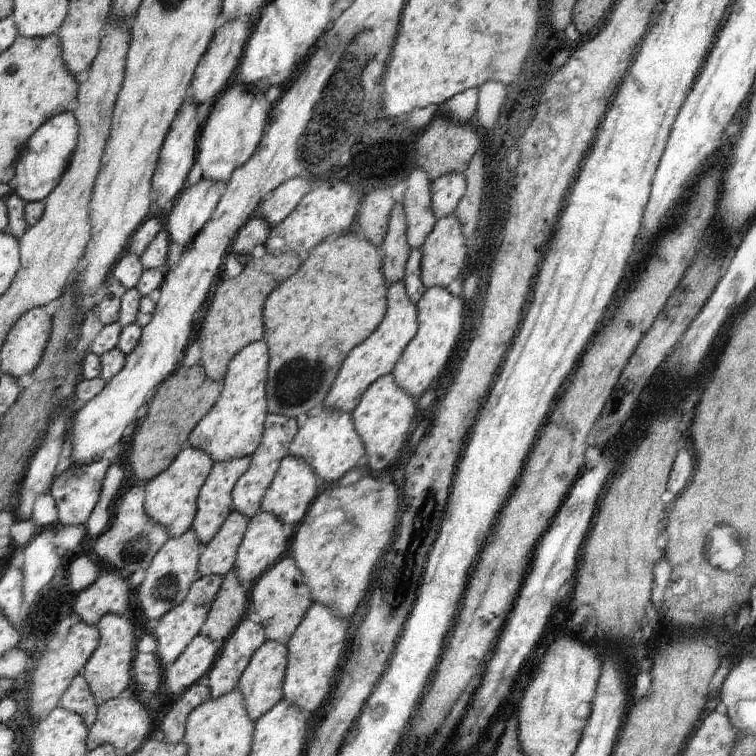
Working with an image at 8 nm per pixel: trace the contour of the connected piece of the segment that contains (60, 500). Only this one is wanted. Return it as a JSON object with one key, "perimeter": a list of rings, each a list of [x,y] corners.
{"perimeter":[[[103,458],[93,461],[89,464],[77,464],[75,462],[65,471],[54,479],[50,494],[56,500],[59,518],[58,526],[83,526],[87,524],[87,518],[91,516],[91,512],[95,510],[99,496],[101,496],[101,488],[103,488],[103,480],[107,476],[111,462]]]}

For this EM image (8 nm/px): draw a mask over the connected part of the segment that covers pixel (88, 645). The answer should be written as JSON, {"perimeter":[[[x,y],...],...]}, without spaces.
{"perimeter":[[[85,621],[75,623],[68,632],[67,638],[57,651],[45,650],[35,656],[36,668],[32,678],[33,686],[29,688],[27,702],[31,704],[31,712],[35,718],[47,718],[49,710],[55,709],[60,704],[61,697],[72,686],[76,676],[83,674],[89,659],[100,646],[100,630]]]}

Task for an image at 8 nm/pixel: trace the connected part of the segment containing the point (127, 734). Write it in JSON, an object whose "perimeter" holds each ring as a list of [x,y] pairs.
{"perimeter":[[[116,698],[99,706],[97,722],[90,728],[88,750],[94,751],[104,744],[112,744],[118,751],[133,755],[147,741],[147,734],[151,732],[151,715],[147,706],[139,704],[137,700]]]}

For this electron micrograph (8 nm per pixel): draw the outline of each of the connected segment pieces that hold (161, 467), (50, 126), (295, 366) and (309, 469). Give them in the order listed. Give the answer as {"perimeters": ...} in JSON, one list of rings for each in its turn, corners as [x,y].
{"perimeters":[[[[201,366],[181,367],[160,384],[154,399],[147,404],[148,412],[131,431],[133,472],[142,484],[164,473],[188,445],[193,429],[207,416],[224,391],[224,380],[213,380]]],[[[73,111],[54,116],[47,123],[43,124],[32,138],[29,139],[24,152],[16,166],[15,189],[23,200],[28,202],[26,206],[26,219],[30,226],[35,226],[46,211],[45,200],[59,186],[64,178],[65,171],[72,162],[74,152],[80,135],[80,124]]],[[[345,233],[339,237],[331,238],[322,242],[309,252],[305,264],[301,266],[301,272],[297,272],[293,278],[289,278],[285,284],[281,284],[281,288],[277,288],[275,292],[272,292],[264,306],[264,323],[267,330],[265,341],[268,342],[270,350],[270,367],[267,386],[269,414],[283,415],[295,419],[299,414],[307,414],[310,416],[316,411],[323,409],[325,399],[328,398],[329,391],[331,391],[332,386],[335,384],[337,375],[339,375],[345,359],[348,358],[348,354],[356,346],[363,344],[383,322],[388,312],[389,289],[389,282],[384,275],[384,260],[381,248],[378,248],[365,238],[358,237],[357,234]]],[[[287,455],[281,461],[276,479],[262,500],[262,510],[273,513],[282,520],[283,524],[291,528],[294,524],[299,524],[308,515],[309,507],[318,497],[317,492],[319,492],[319,484],[317,484],[317,475],[311,464],[303,457]]]]}

